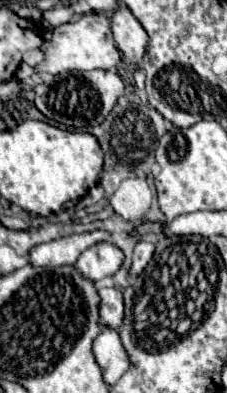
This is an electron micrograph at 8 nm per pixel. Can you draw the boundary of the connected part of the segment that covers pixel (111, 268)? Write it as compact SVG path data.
M103 241L83 251L75 263L75 269L91 281L101 281L105 277L113 277L123 265L123 261L123 251L111 241Z

